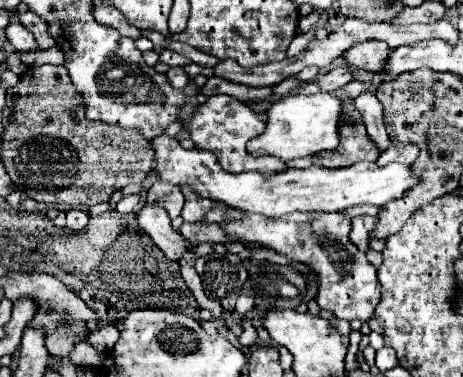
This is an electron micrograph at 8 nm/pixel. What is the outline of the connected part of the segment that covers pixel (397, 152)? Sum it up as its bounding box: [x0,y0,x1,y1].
[376,143,420,165]

